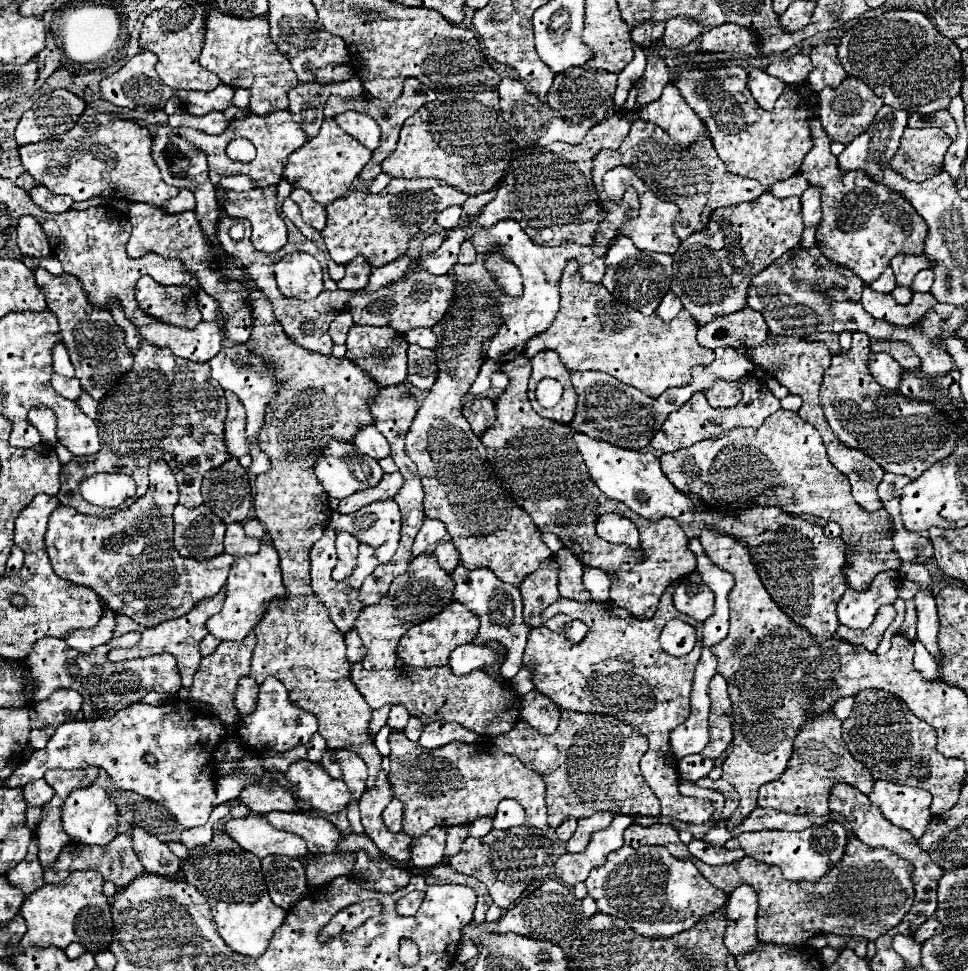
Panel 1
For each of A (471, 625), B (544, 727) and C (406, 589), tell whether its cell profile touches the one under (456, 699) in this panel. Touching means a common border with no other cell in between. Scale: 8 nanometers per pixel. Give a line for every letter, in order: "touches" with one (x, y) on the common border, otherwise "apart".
A: touches (425, 667)
B: touches (520, 707)
C: touches (375, 669)

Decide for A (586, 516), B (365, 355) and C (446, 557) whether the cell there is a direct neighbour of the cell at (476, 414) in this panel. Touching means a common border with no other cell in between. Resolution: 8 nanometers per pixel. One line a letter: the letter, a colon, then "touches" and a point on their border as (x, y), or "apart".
A: touches (494, 419)
B: apart
C: apart

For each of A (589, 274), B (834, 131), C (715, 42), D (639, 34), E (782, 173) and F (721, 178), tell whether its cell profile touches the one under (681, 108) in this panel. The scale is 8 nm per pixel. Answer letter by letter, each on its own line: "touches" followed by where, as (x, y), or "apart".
A: apart
B: apart
C: apart
D: apart
E: touches (691, 108)
F: touches (668, 133)

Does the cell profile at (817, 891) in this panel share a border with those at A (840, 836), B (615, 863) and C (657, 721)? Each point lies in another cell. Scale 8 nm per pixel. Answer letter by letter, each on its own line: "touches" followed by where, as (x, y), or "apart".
A: touches (800, 881)
B: touches (681, 859)
C: touches (644, 826)

